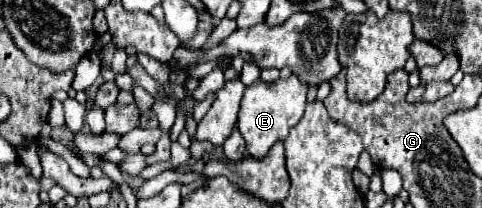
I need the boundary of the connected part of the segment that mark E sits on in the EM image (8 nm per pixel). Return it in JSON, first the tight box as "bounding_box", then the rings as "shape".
{"bounding_box":[238,77,308,159],"shape":[[[298,77],[278,79],[276,83],[256,81],[246,87],[242,107],[238,113],[238,131],[246,141],[246,153],[254,159],[262,159],[276,141],[286,139],[288,131],[302,119],[306,107],[306,91],[308,87],[298,81]]]}

